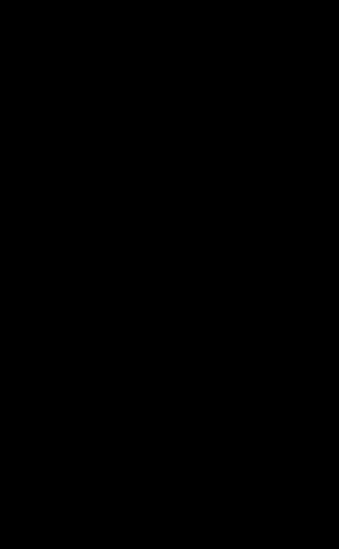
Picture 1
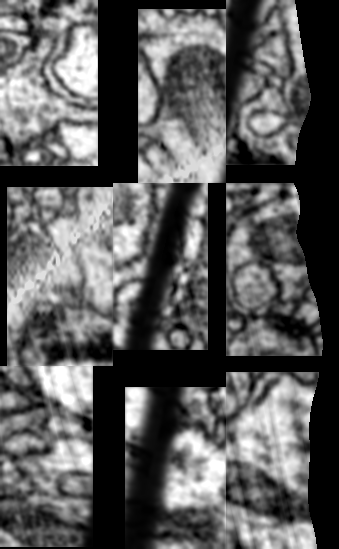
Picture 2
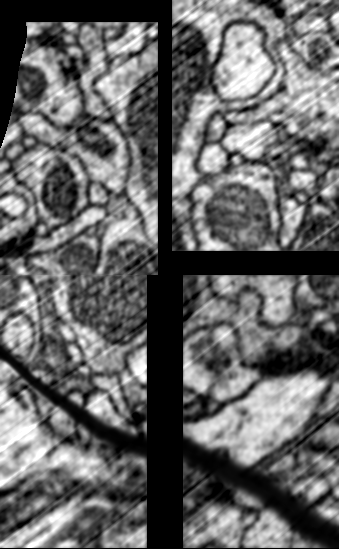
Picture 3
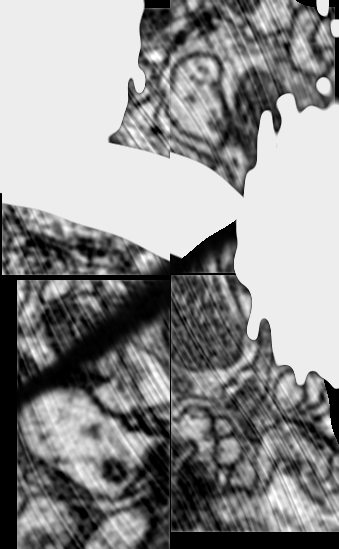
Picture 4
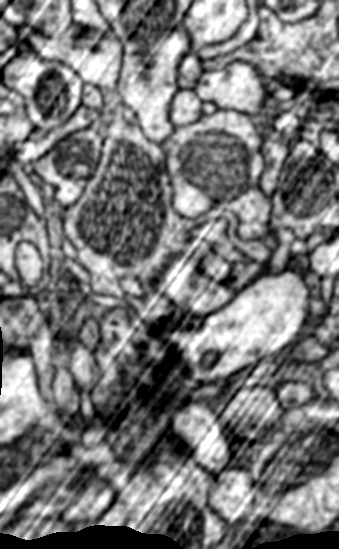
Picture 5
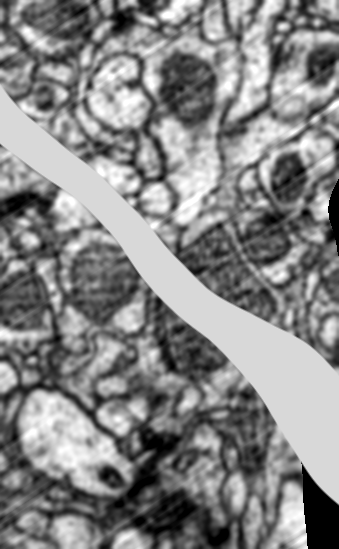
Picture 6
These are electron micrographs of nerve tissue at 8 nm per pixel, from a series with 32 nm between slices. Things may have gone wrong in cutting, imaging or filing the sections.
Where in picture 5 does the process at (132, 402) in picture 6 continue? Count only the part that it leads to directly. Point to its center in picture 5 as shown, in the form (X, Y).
(197, 296)

